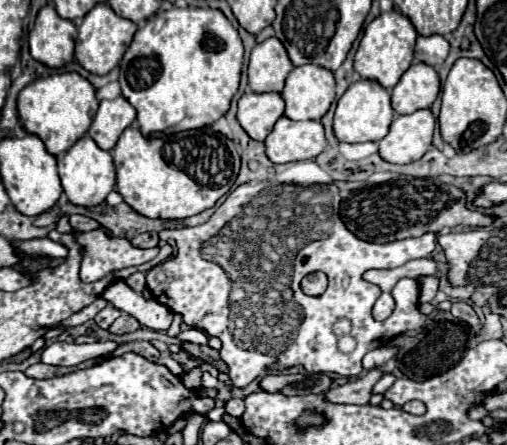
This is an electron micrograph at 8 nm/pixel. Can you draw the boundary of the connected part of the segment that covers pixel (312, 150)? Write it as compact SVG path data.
M283 115L265 139L265 153L273 163L291 163L315 159L325 145L321 121L291 121Z

